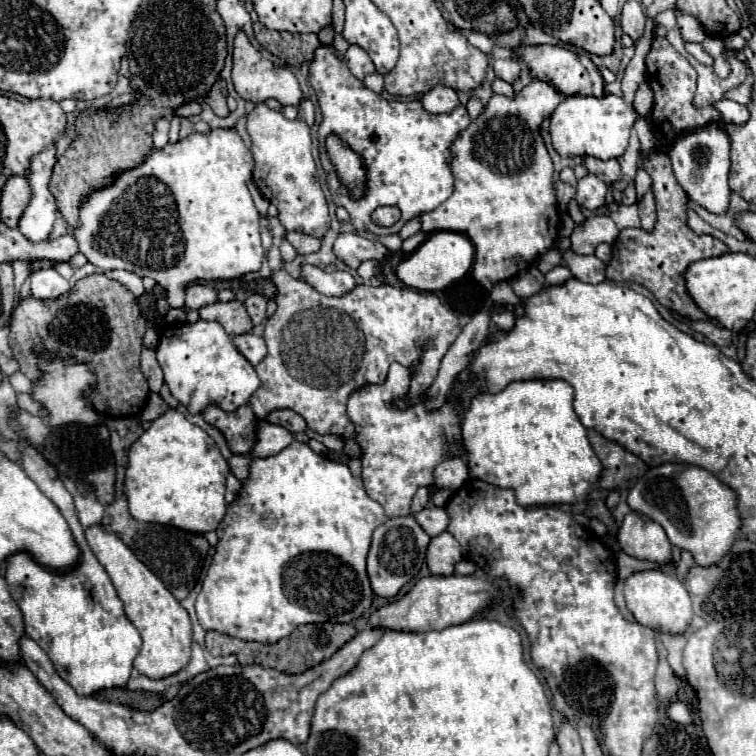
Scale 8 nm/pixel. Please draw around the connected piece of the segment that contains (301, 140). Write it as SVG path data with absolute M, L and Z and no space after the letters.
M263 103L247 115L247 131L251 135L251 155L255 159L253 181L265 199L277 205L279 221L287 231L301 231L323 237L329 229L327 199L315 179L315 161L311 155L311 135L305 121L289 121L279 111L267 109Z

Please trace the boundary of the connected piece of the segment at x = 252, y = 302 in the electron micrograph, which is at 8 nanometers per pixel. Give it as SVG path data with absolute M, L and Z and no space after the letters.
M261 293L251 295L245 303L249 303L249 315L255 325L259 325L265 319L265 309L267 309L267 299Z

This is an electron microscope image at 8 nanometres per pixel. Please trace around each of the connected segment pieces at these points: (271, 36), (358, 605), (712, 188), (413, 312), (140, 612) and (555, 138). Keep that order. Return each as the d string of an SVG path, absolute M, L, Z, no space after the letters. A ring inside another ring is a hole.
M251 5L251 17L253 17L253 29L257 35L257 43L271 55L279 57L279 61L283 65L299 67L301 63L315 59L315 51L319 47L319 39L315 33L287 35L287 33L271 31L265 25L261 27L261 23L253 11L253 5Z
M293 441L289 447L285 447L283 451L279 451L273 457L253 459L247 483L243 483L237 499L227 507L227 515L217 527L217 535L219 535L217 553L213 555L213 563L209 567L205 581L203 581L203 589L195 601L199 623L203 625L205 631L219 631L219 633L239 637L243 641L259 641L259 643L277 643L279 639L293 633L299 625L307 625L307 623L325 623L325 621L329 621L329 623L353 623L355 619L365 615L373 603L373 589L371 589L371 583L367 577L365 559L369 553L373 529L385 521L387 521L387 517L385 517L381 505L377 505L377 501L373 501L365 493L363 481L353 477L345 463L337 463L337 461L331 461L327 457L321 457L321 455L313 453L305 443Z
M721 99L713 105L719 111L719 121L709 121L705 125L699 125L691 129L689 133L681 133L671 145L667 145L667 155L673 163L673 173L677 177L677 183L685 189L689 199L693 199L697 205L705 207L711 213L725 213L729 205L729 151L731 151L731 135L725 129L727 123L743 125L750 117L746 105Z
M277 269L271 275L271 283L277 287L277 311L267 319L265 341L269 347L267 357L257 365L257 375L261 379L261 389L249 399L259 421L265 421L269 413L277 409L291 409L299 413L309 429L319 435L337 435L343 439L355 439L355 423L347 415L347 399L351 393L363 389L365 385L383 385L391 363L401 363L411 371L411 383L405 397L393 401L397 409L417 405L421 395L431 387L437 377L439 363L447 353L449 345L459 337L459 319L433 295L419 293L409 287L369 287L359 285L353 293L345 297L327 297L319 293L305 281L293 279L285 269ZM361 331L365 335L365 353L361 359Z
M89 525L85 539L95 553L97 561L105 567L111 577L119 599L125 605L129 621L141 633L143 645L135 657L135 669L147 677L169 677L181 671L189 661L191 649L191 621L181 603L171 595L171 591L135 557L135 553L123 543L117 533L105 531L103 525Z
M607 95L603 99L597 97L565 97L563 103L553 111L549 119L549 133L555 151L561 157L597 157L597 159L615 159L621 157L629 143L629 131L639 119L639 113L627 105L621 97Z

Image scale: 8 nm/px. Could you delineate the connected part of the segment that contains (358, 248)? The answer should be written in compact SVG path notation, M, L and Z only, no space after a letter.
M341 233L335 239L333 253L337 255L339 261L349 265L351 269L357 269L363 261L369 261L369 259L383 263L391 255L389 249L381 241L365 239L365 237L359 237L355 233Z

